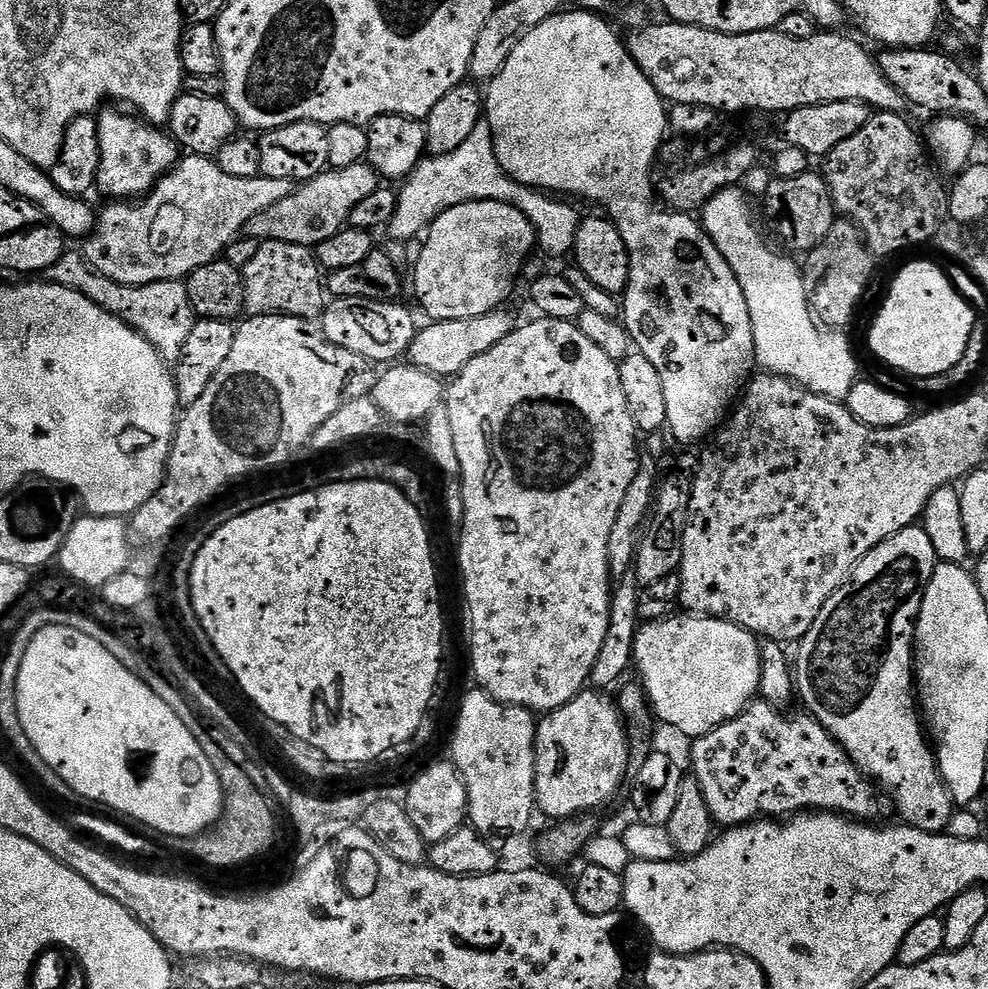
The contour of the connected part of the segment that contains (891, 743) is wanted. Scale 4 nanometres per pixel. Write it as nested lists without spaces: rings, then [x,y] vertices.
[[[923,526],[903,528],[898,534],[886,538],[886,542],[874,546],[874,550],[870,550],[870,554],[866,554],[866,558],[862,558],[858,562],[858,566],[852,571],[851,578],[832,595],[826,602],[826,606],[822,606],[822,614],[818,614],[818,618],[814,618],[814,626],[810,626],[810,630],[805,634],[803,640],[799,641],[798,648],[800,648],[800,653],[794,656],[794,679],[799,703],[804,703],[808,707],[805,709],[807,709],[811,716],[848,751],[848,757],[852,759],[856,769],[863,772],[869,780],[879,785],[886,793],[886,796],[886,791],[888,791],[888,796],[892,799],[892,804],[896,807],[897,814],[904,819],[901,821],[907,827],[917,828],[923,832],[943,833],[952,818],[954,801],[952,795],[948,793],[948,787],[940,773],[940,766],[936,763],[936,753],[933,745],[930,743],[929,737],[926,735],[925,725],[924,728],[920,725],[921,713],[918,711],[918,696],[914,691],[916,619],[920,616],[924,591],[934,574],[937,563],[934,546],[930,543],[930,534],[926,534]]]

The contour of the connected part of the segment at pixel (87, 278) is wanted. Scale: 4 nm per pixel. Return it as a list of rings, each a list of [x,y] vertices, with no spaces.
[[[66,250],[42,273],[43,279],[50,284],[61,284],[81,292],[122,322],[126,322],[160,355],[165,362],[175,362],[186,346],[186,337],[196,325],[198,319],[195,310],[190,306],[188,286],[184,280],[163,280],[146,286],[126,286],[98,274],[84,259],[79,251]]]

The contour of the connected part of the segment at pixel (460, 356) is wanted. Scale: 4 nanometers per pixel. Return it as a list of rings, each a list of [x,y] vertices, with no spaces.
[[[497,310],[490,314],[478,314],[478,318],[462,318],[461,320],[437,320],[428,322],[417,331],[414,342],[406,353],[407,363],[426,370],[441,378],[455,378],[478,354],[486,354],[502,338],[512,332],[514,321],[508,310]]]

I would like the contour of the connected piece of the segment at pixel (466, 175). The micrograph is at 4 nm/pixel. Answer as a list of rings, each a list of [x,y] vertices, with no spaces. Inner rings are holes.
[[[486,118],[480,119],[470,138],[466,138],[466,142],[450,154],[421,159],[418,167],[399,187],[395,217],[389,222],[386,235],[392,240],[410,240],[418,233],[421,235],[445,210],[474,200],[500,201],[522,211],[535,227],[539,249],[552,258],[562,258],[575,249],[581,213],[558,201],[561,199],[517,184],[512,177],[507,176],[498,162],[493,148],[493,134]]]

